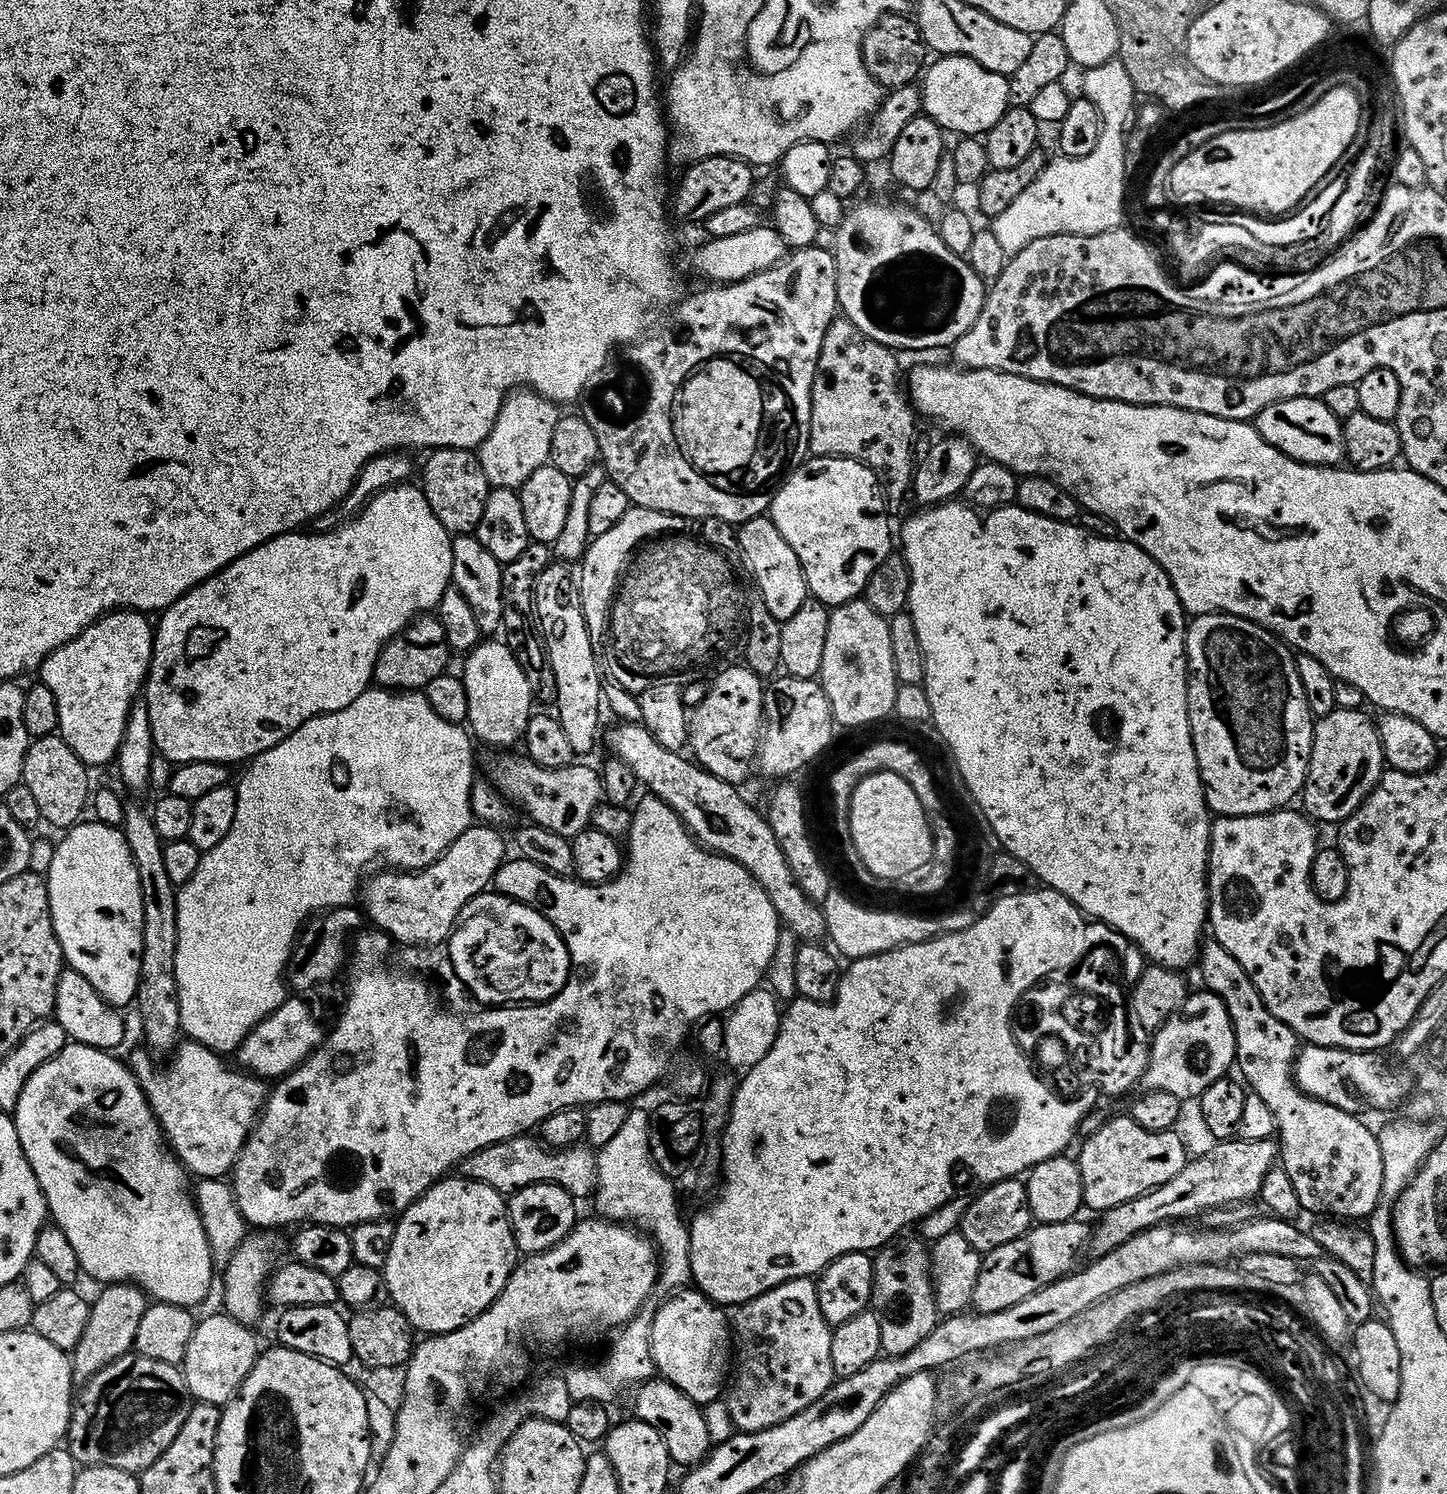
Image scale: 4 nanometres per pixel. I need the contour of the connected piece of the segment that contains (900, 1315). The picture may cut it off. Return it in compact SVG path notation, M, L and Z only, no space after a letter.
M897 1239L879 1249L875 1253L872 1269L874 1274L872 1304L880 1315L880 1326L883 1329L883 1351L892 1358L907 1357L921 1341L931 1335L942 1316L936 1308L934 1295L933 1253L923 1239L904 1239Z

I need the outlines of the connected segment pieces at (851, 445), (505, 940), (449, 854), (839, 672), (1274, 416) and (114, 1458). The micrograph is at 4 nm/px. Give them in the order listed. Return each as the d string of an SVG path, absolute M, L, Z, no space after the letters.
M867 338L861 341L852 340L842 346L824 341L824 353L816 368L812 390L813 414L808 453L812 456L843 456L867 464L880 476L889 501L896 504L913 489L920 464L920 454L916 452L917 417L907 395L900 393L900 358L895 349L883 347Z
M520 902L516 908L508 908L508 912L512 912L512 920L516 920L516 924L512 924L516 932L506 932L504 924L490 924L487 931L480 930L480 941L468 951L468 956L464 956L464 964L460 964L460 969L455 972L457 979L485 1006L531 1006L537 1002L554 1000L572 974L572 959L563 935L548 921L547 915L531 903Z
M474 824L468 828L466 834L462 834L431 867L423 869L422 874L387 870L378 875L366 892L367 919L401 947L441 949L455 929L454 924L464 906L487 886L489 888L496 872L505 863L506 844L501 834L490 827Z
M867 599L852 600L831 609L826 634L826 654L822 654L822 670L818 677L824 693L830 698L830 706L836 715L837 725L848 728L860 728L863 724L876 724L896 711L896 662L892 646L892 628L887 619L875 612Z
M1315 396L1283 400L1274 406L1266 406L1266 410L1256 417L1254 427L1267 444L1286 453L1301 466L1331 468L1339 465L1339 460L1345 459L1344 424L1341 417L1334 413L1331 403Z
M135 1350L127 1352L125 1356L118 1358L113 1364L97 1372L96 1375L87 1377L85 1384L88 1385L81 1392L79 1389L75 1393L72 1406L72 1421L68 1427L68 1435L66 1437L67 1451L72 1453L72 1457L76 1460L77 1465L84 1468L113 1468L114 1470L122 1470L123 1472L143 1474L150 1466L154 1466L154 1462L158 1462L158 1458L162 1458L162 1454L166 1454L170 1442L174 1442L174 1438L178 1438L178 1430L182 1430L182 1426L186 1426L186 1418L190 1415L194 1407L194 1397L188 1390L187 1379L177 1365L158 1362L149 1356L141 1356Z

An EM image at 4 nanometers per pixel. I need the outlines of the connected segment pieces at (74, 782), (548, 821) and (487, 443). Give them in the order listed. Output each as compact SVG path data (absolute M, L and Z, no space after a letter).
M49 734L39 737L38 743L29 752L24 755L24 778L22 784L33 792L37 799L43 819L49 820L52 824L64 824L63 826L72 826L81 819L80 811L90 800L90 791L88 789L89 769L79 760L78 754L69 744L64 743L64 737L59 734Z
M512 754L497 755L500 757L492 764L491 783L507 799L509 796L514 803L521 804L528 811L527 819L531 823L567 837L579 834L591 825L588 823L591 822L592 815L604 796L604 782L599 771L595 772L592 768L576 768L577 766L549 770L523 755L508 755Z
M528 394L516 396L512 402L499 407L492 433L478 448L480 461L488 471L494 488L517 491L533 476L534 470L545 467L551 461L554 430L561 415L556 404L542 402Z

